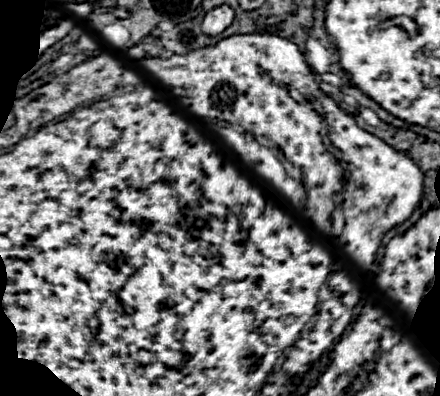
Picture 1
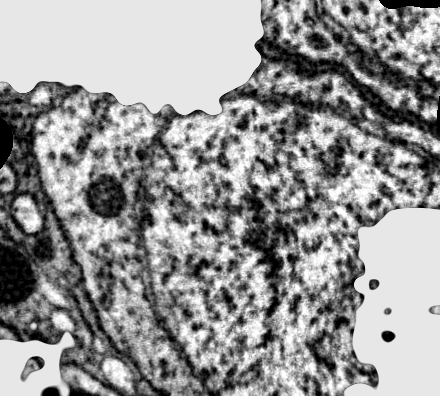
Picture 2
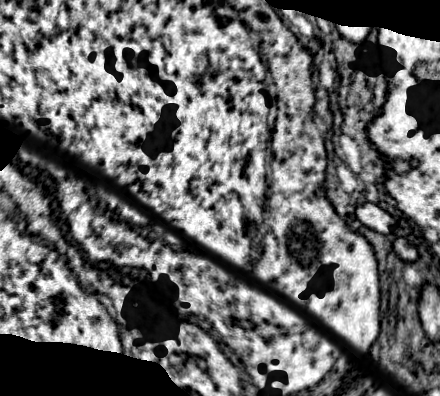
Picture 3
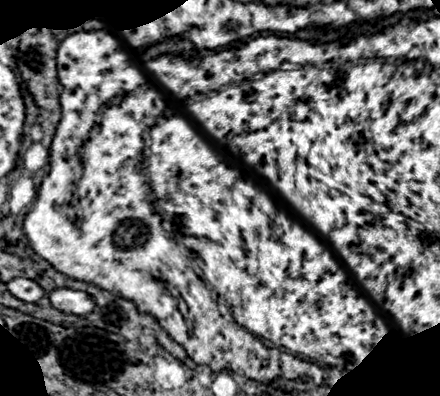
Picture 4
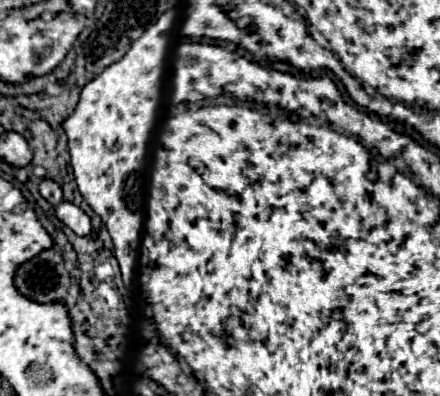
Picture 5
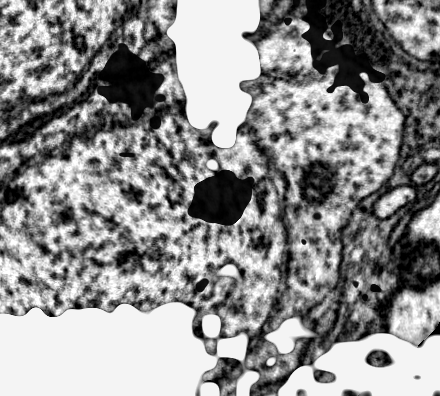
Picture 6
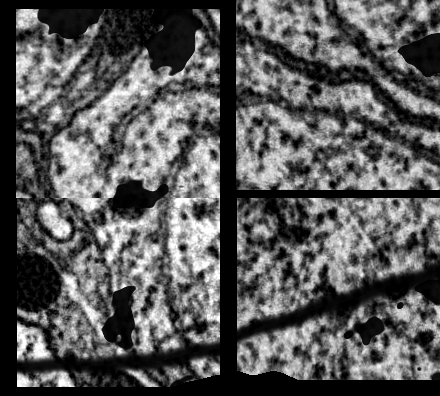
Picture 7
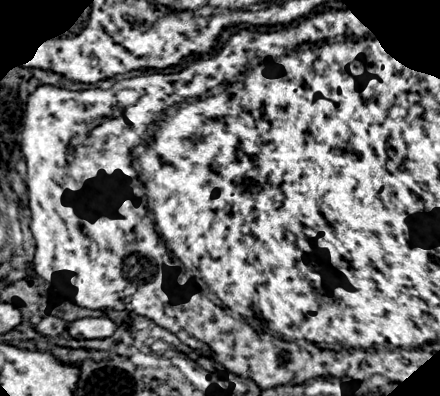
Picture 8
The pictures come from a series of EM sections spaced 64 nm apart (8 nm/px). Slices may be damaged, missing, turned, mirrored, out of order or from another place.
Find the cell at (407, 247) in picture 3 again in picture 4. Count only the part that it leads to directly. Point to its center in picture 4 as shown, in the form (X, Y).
(28, 290)

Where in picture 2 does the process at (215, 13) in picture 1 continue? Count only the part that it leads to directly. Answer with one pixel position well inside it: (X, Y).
(23, 209)

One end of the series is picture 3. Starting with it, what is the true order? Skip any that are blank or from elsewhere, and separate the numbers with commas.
3, 6, 5, 8, 7, 2, 4, 1

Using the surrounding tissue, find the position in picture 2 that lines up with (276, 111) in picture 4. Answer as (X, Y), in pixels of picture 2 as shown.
(317, 149)

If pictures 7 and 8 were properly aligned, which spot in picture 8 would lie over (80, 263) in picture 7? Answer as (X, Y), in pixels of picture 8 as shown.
(137, 344)

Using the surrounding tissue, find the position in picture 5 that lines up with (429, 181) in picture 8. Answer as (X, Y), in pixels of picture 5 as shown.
(381, 319)

